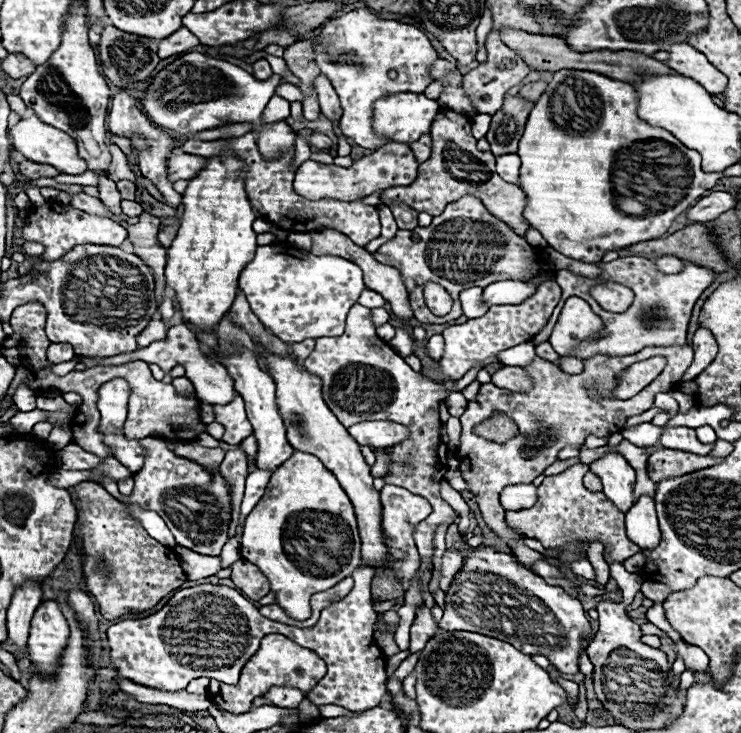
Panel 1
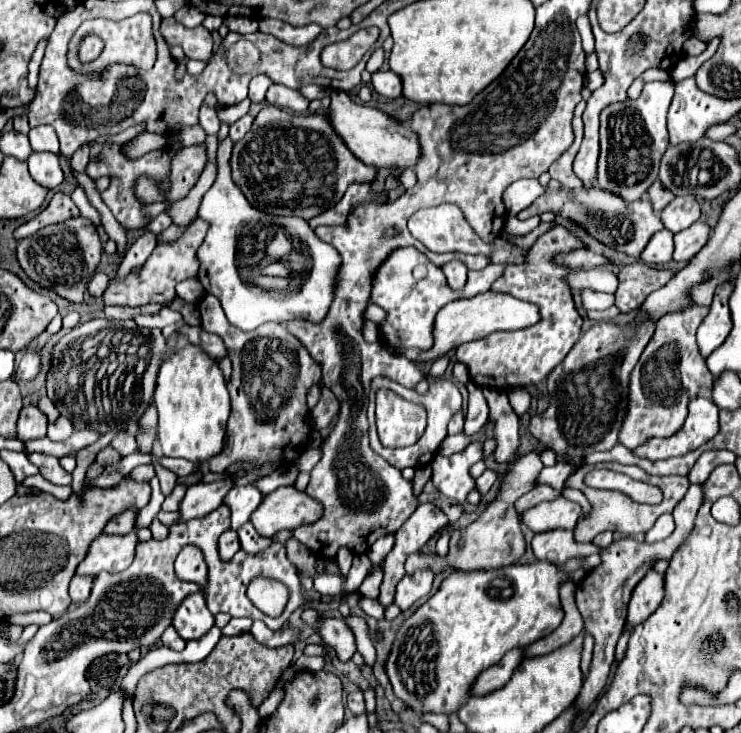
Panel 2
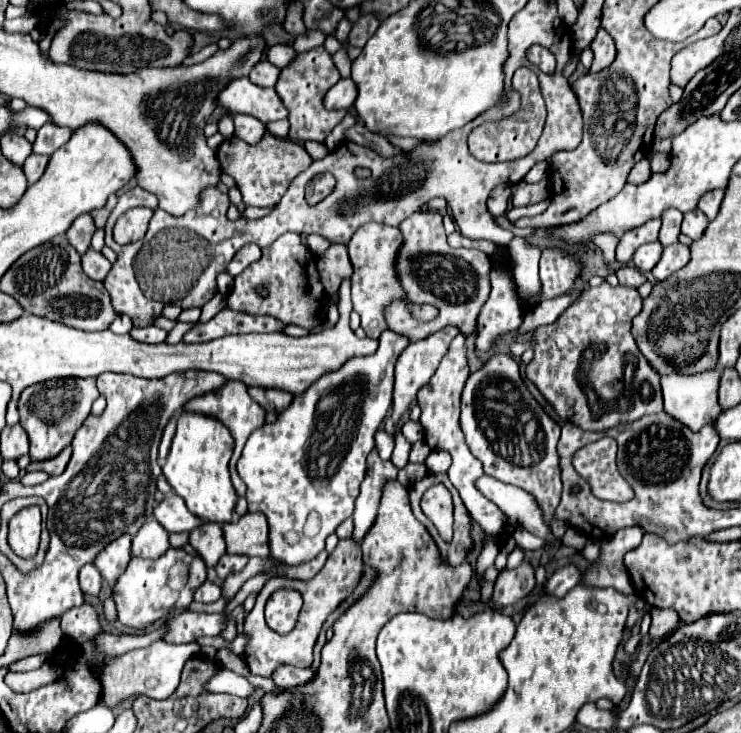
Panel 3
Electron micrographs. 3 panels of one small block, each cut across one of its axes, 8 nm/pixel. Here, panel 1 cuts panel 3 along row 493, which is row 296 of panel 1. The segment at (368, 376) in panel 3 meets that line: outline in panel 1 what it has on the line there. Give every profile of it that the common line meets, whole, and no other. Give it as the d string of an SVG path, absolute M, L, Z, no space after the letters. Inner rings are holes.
M276 242L256 248L252 262L240 274L240 288L260 322L280 340L294 344L306 338L340 336L350 306L354 306L366 286L362 270L350 260L330 254L314 256Z

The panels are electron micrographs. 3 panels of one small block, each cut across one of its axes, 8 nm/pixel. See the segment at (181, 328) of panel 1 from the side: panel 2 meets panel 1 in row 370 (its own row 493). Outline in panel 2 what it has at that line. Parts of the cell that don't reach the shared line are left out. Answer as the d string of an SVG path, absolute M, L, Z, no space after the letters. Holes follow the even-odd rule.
M158 466L158 478L160 478L160 486L162 486L164 496L168 496L172 492L172 488L174 488L174 472ZM226 476L216 482L200 482L188 486L186 496L180 504L182 522L188 522L190 518L202 518L210 514L210 510L216 510L232 488L234 488L234 476Z

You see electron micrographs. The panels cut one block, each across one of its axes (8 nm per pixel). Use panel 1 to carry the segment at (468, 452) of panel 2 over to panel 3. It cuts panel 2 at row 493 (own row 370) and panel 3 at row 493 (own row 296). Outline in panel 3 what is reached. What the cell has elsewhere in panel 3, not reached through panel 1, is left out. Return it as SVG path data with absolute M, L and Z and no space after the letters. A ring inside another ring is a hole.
M496 354L478 372L470 374L462 392L460 426L470 452L482 462L484 472L500 482L530 492L544 514L544 522L562 538L568 526L554 518L562 493L562 470L556 452L560 426L526 390L518 364L510 354Z

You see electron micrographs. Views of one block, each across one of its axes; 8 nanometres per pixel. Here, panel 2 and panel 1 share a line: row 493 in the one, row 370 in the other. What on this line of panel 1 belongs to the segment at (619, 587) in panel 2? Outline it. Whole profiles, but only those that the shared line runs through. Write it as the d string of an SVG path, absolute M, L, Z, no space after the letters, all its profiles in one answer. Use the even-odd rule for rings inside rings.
M698 328L694 338L692 338L692 348L694 348L694 362L682 376L682 380L694 380L718 354L718 342L712 336L710 330Z

